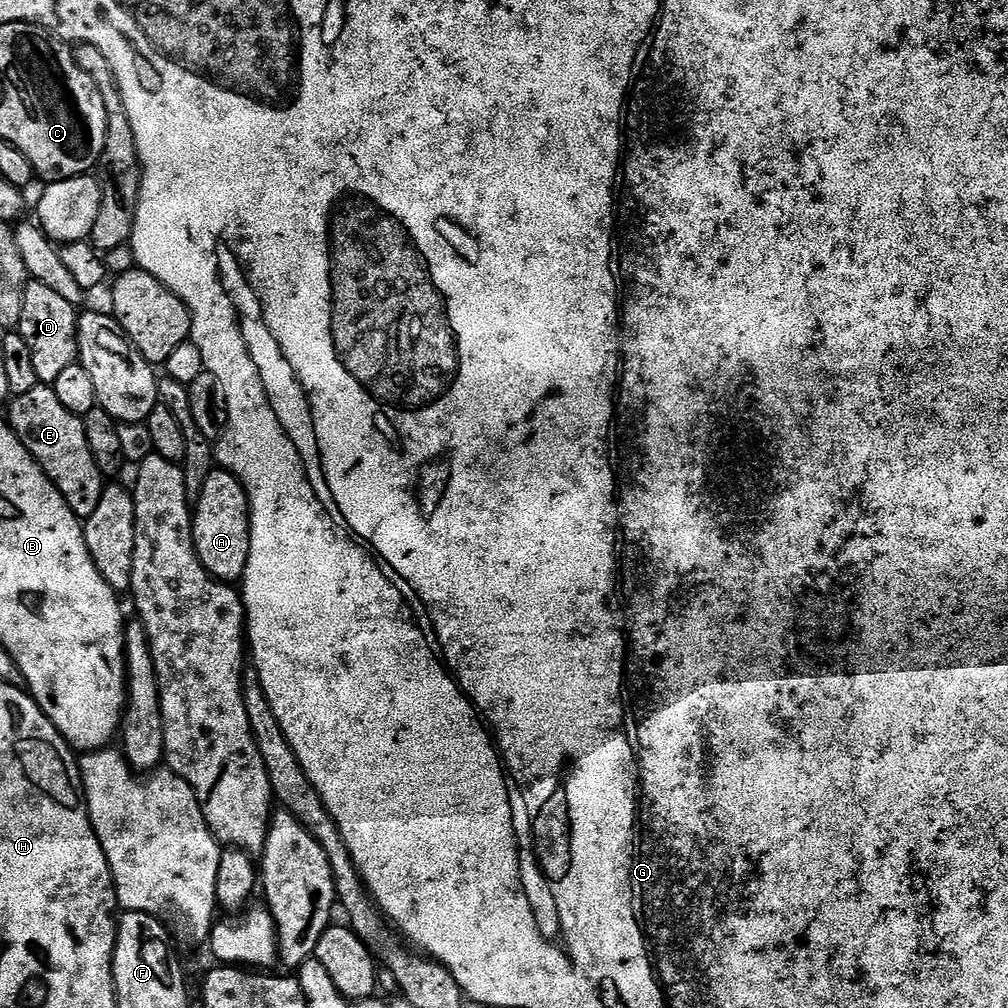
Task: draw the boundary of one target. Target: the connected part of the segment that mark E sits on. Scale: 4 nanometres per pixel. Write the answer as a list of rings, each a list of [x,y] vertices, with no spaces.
[[[41,383],[26,394],[12,396],[6,411],[6,419],[12,432],[52,479],[52,484],[60,491],[62,498],[66,498],[66,506],[74,510],[81,522],[88,520],[102,498],[106,478],[98,470],[94,454],[90,454],[83,419],[66,410],[66,406],[58,402],[58,394],[54,394],[52,387]]]

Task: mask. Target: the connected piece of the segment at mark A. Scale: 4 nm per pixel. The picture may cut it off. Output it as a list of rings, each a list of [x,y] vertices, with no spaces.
[[[213,470],[194,503],[192,537],[198,558],[208,575],[221,582],[243,581],[246,562],[250,558],[248,495],[232,472]]]

